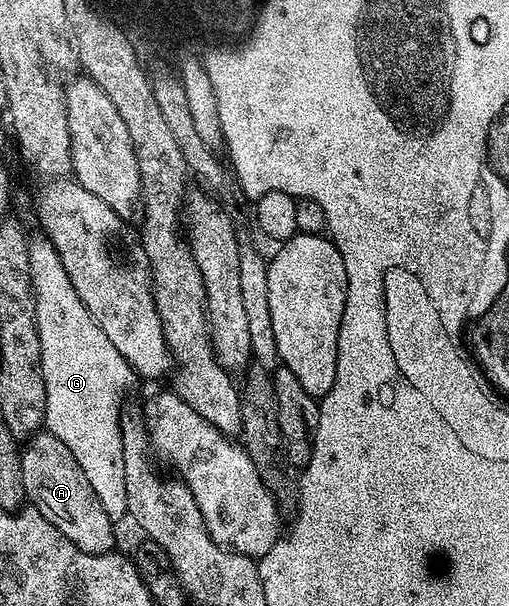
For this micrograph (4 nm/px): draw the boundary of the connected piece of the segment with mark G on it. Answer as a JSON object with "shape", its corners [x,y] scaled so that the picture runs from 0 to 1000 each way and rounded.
{"shape":[[[90,391],[75,393],[63,393],[55,408],[69,528],[81,556],[81,609],[88,622],[88,705],[128,728],[143,748],[143,761],[159,767],[183,814],[191,814],[198,840],[214,847],[220,860],[234,860],[250,850],[238,680],[242,657],[269,632],[269,620],[253,596],[230,583],[222,563],[198,550],[159,490],[151,490],[151,477],[143,477],[143,464],[136,464],[112,411],[104,411]]]}

